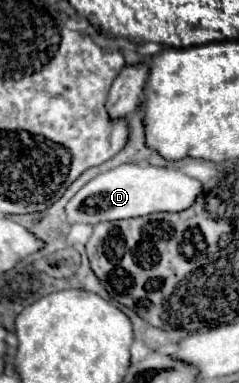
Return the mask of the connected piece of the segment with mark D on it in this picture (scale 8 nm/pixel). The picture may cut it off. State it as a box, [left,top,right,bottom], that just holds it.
[66,164,202,224]

